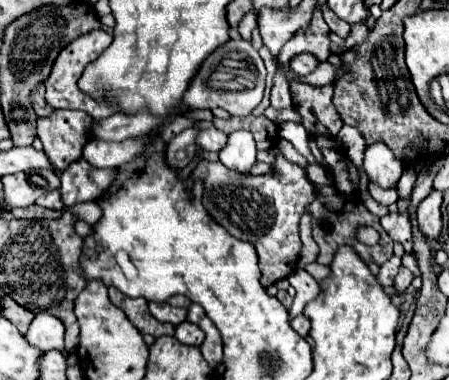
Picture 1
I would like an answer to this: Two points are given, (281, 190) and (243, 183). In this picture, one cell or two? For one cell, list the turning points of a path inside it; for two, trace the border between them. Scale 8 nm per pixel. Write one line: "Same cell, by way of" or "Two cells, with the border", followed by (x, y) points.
Same cell, by way of (266, 179)

